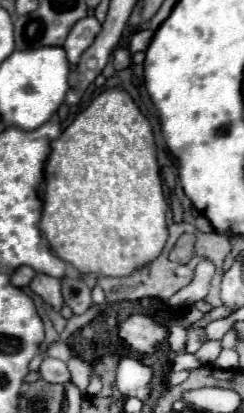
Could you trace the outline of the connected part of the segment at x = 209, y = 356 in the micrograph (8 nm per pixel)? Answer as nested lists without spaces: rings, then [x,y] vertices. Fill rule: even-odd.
[[[208,340],[198,350],[198,360],[202,364],[214,364],[214,360],[218,358],[220,352],[222,352],[222,342],[220,340]]]

